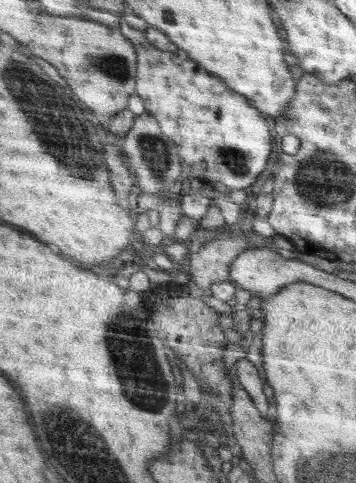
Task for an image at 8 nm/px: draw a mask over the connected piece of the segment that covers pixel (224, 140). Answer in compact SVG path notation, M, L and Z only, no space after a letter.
M121 18L118 29L136 51L135 93L143 100L145 111L157 120L162 134L176 144L184 166L197 164L203 181L217 181L231 190L247 190L255 184L257 176L267 166L269 154L276 149L271 144L264 115L244 96L199 68L199 64L179 56L169 56L167 52L163 54L151 46L146 35L130 26L126 18Z

